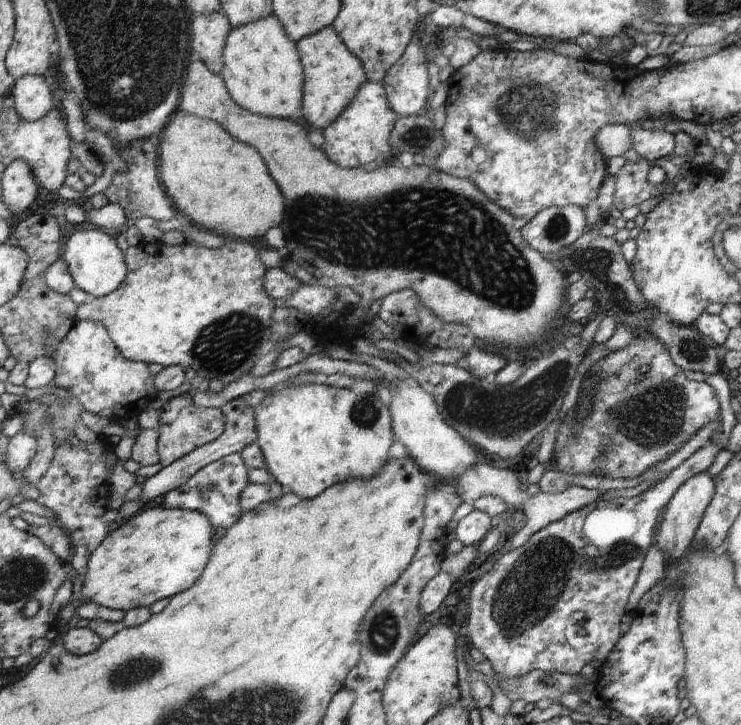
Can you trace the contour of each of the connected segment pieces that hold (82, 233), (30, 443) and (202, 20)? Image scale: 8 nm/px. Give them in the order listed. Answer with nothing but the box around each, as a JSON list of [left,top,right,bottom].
[[63,227,129,297],[7,430,41,472],[193,10,234,75]]

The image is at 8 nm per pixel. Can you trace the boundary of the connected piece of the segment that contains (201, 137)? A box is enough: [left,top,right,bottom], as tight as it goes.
[158,113,286,244]

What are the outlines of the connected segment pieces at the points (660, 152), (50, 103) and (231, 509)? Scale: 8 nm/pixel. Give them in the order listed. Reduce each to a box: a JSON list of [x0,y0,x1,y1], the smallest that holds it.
[[630,128,674,161],[12,75,59,122],[162,453,253,531]]

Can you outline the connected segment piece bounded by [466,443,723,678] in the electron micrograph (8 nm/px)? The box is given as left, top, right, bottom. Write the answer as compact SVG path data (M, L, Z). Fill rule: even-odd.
M708 444L674 468L664 480L635 497L596 501L538 530L517 549L503 555L471 592L466 635L470 644L493 664L498 674L516 678L534 670L580 673L586 664L603 662L620 635L620 619L636 584L646 553L652 546L665 506L683 482L708 471L722 446Z

